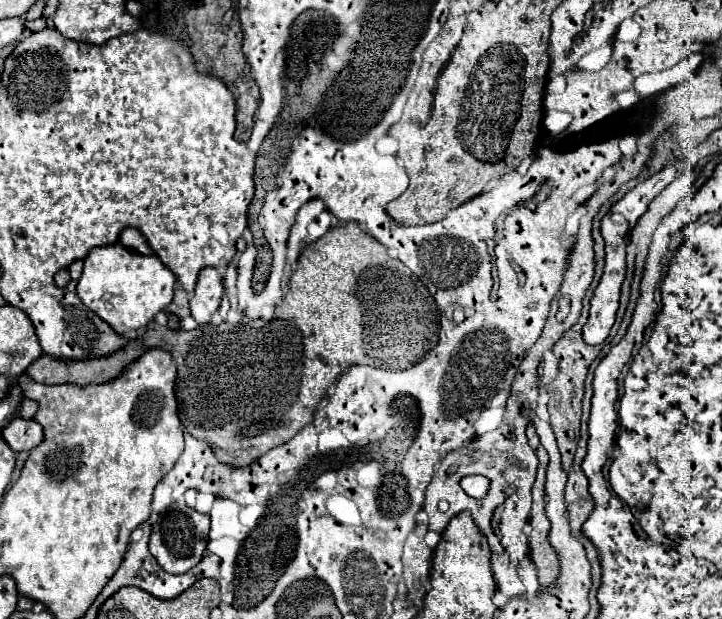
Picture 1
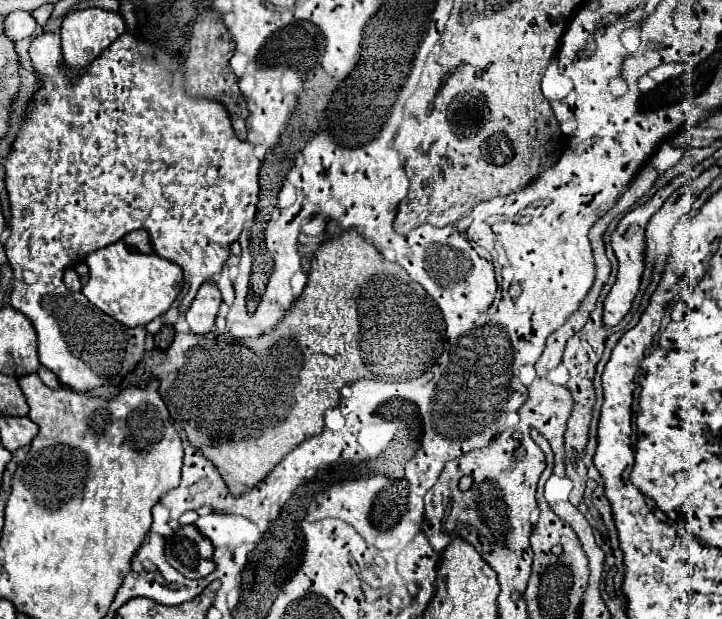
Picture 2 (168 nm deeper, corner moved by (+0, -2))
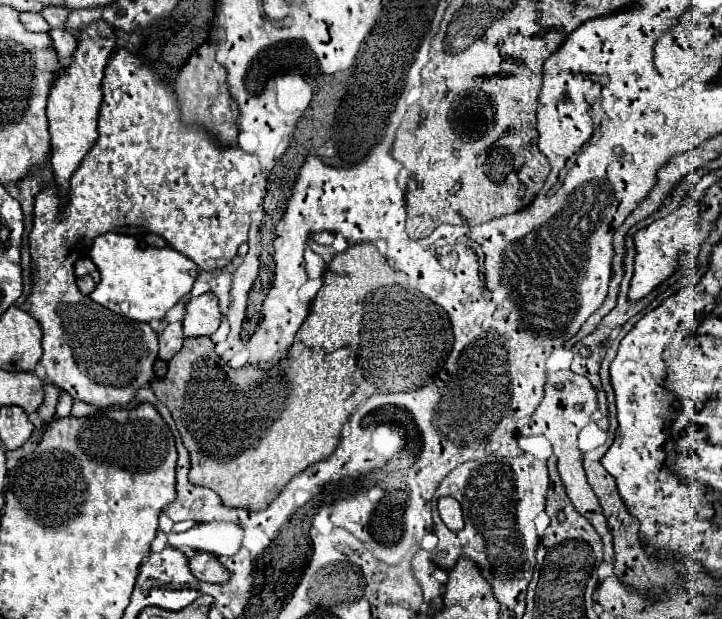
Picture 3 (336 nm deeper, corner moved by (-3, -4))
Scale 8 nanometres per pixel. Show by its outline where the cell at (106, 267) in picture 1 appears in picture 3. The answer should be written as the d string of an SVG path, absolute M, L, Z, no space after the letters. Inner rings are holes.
M116 232L100 234L94 238L90 258L102 276L90 298L112 312L142 322L162 320L182 296L190 294L192 284L200 272L200 268L190 258L182 256L170 246L142 248L136 238Z

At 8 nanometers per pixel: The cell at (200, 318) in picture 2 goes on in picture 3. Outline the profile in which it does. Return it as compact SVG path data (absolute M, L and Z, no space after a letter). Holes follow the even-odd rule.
M202 294L198 298L190 298L186 304L186 314L182 320L184 336L212 336L222 320L222 312L218 308L218 298L214 294Z

